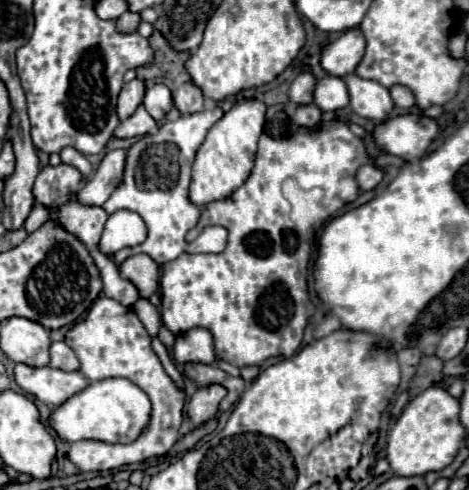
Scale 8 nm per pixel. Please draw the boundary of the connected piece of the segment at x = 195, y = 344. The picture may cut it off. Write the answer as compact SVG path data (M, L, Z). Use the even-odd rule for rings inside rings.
M195 327L189 329L181 335L177 335L175 347L173 347L175 361L179 363L189 363L189 361L199 361L199 363L213 363L215 361L215 351L213 351L213 335L203 329Z

